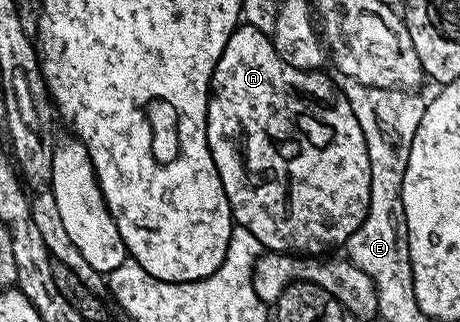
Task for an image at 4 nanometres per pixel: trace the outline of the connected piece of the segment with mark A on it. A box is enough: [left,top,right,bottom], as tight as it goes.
[208,23,370,254]

